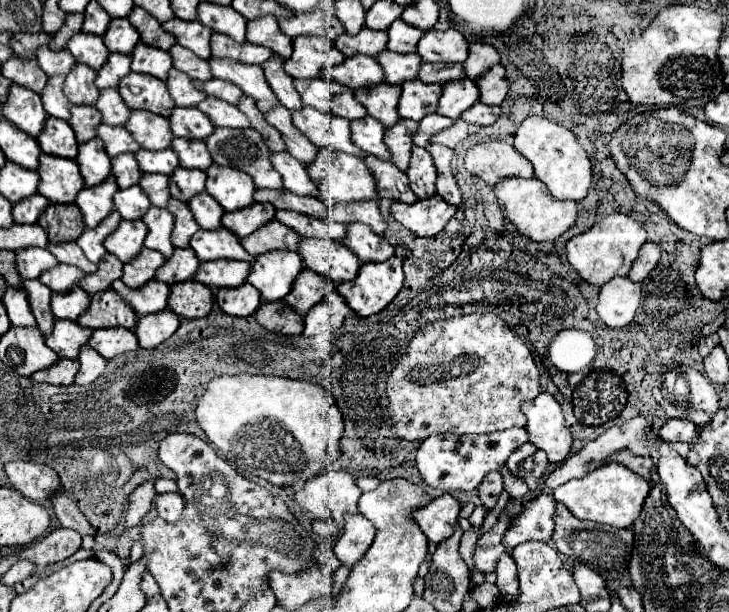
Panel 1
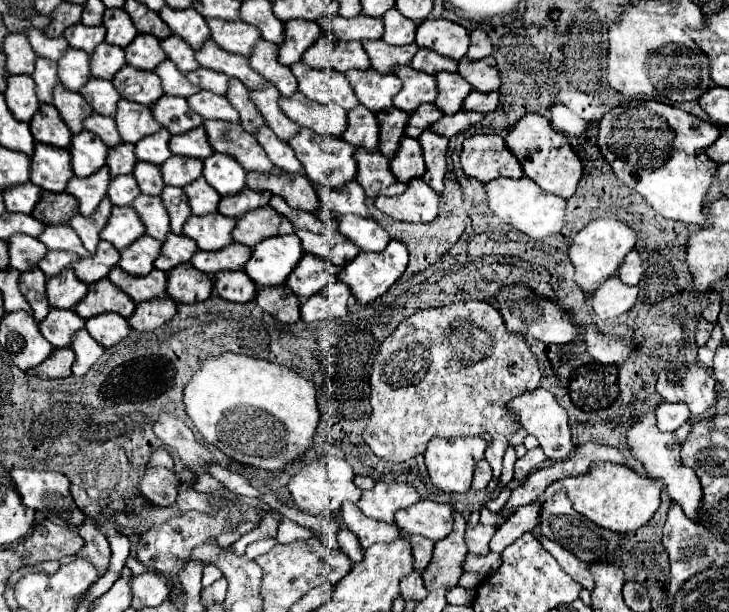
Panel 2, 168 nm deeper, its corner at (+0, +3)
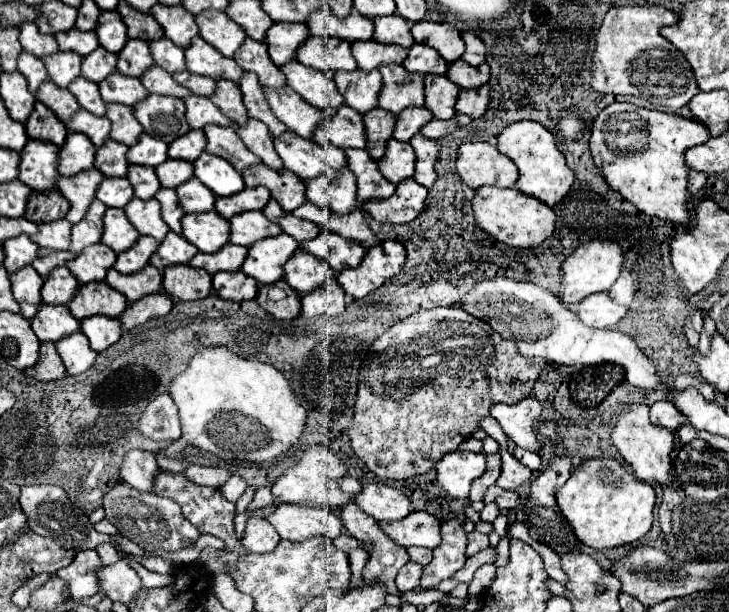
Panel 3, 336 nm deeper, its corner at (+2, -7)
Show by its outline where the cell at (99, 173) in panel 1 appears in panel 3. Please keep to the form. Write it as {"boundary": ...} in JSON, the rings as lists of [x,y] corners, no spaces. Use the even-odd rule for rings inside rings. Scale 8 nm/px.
{"boundary":[[[70,132],[58,154],[58,172],[62,176],[74,176],[82,170],[88,170],[94,166],[94,156],[96,146],[92,146],[84,134]]]}

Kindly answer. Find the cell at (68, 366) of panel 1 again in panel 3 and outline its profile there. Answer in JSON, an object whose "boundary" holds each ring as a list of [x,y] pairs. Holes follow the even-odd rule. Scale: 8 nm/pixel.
{"boundary":[[[52,342],[40,344],[40,358],[34,366],[34,378],[40,382],[50,382],[66,376],[66,368],[62,366],[62,360],[54,348]]]}

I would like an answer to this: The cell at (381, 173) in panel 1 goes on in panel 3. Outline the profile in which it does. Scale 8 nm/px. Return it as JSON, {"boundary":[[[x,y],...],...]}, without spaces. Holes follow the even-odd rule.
{"boundary":[[[346,150],[346,164],[356,176],[358,204],[368,198],[390,198],[396,192],[396,186],[380,174],[378,164],[366,150]]]}

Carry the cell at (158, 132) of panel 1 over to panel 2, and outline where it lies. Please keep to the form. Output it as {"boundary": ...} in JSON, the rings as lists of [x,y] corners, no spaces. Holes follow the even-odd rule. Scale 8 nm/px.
{"boundary":[[[120,100],[116,112],[116,126],[122,140],[130,144],[136,144],[138,140],[162,130],[162,126],[154,120],[152,110],[148,106],[130,100]]]}

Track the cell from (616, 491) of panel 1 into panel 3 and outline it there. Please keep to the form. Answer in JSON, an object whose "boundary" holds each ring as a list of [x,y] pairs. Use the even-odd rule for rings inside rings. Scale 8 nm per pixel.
{"boundary":[[[588,458],[578,462],[570,480],[554,488],[554,496],[562,514],[572,524],[576,538],[594,550],[636,542],[652,526],[654,488],[640,482],[626,464],[612,458]]]}

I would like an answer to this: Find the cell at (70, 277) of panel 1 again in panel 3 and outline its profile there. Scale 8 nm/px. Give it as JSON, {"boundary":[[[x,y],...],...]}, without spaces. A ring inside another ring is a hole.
{"boundary":[[[40,248],[40,254],[36,256],[36,262],[32,262],[32,266],[36,268],[36,272],[46,278],[56,266],[66,264],[68,260],[72,260],[76,254],[72,254],[70,250],[44,250]]]}

